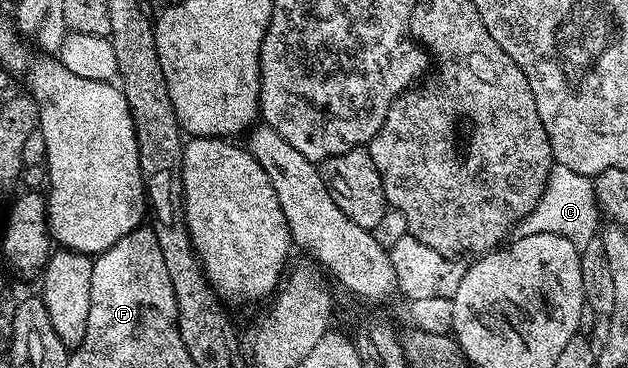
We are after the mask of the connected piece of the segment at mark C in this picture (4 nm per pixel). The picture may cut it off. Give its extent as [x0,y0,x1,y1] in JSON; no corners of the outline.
[519,164,599,247]

